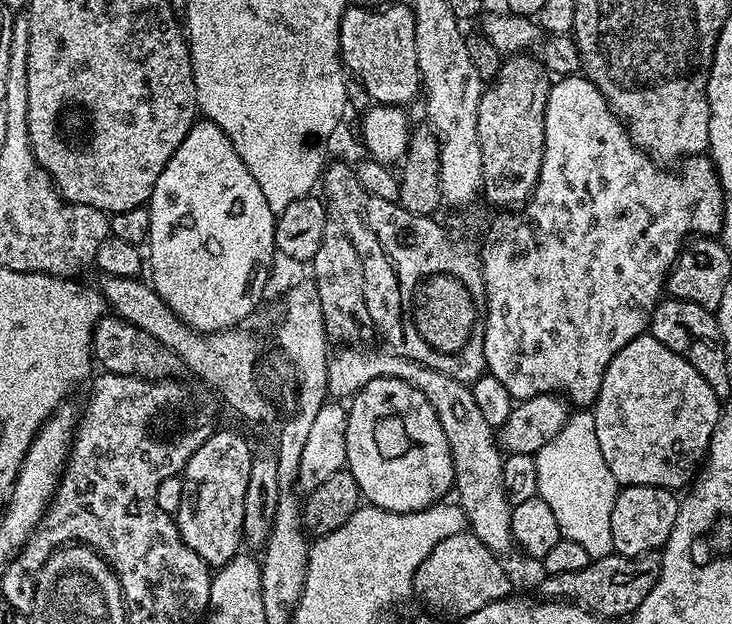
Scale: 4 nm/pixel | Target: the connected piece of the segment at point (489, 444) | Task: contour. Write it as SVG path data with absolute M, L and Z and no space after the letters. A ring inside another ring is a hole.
M344 346L341 347L344 348L341 352L331 353L328 361L329 397L351 398L378 378L398 378L414 386L414 390L418 390L424 395L426 402L434 406L434 414L438 414L438 422L442 422L442 434L446 434L454 462L454 496L468 520L468 528L492 552L503 554L513 551L514 541L510 530L512 505L508 503L502 486L504 456L497 435L486 418L482 418L474 402L471 387L438 370L422 366L405 356L398 356L391 350L379 352L376 348L356 347L360 346Z

